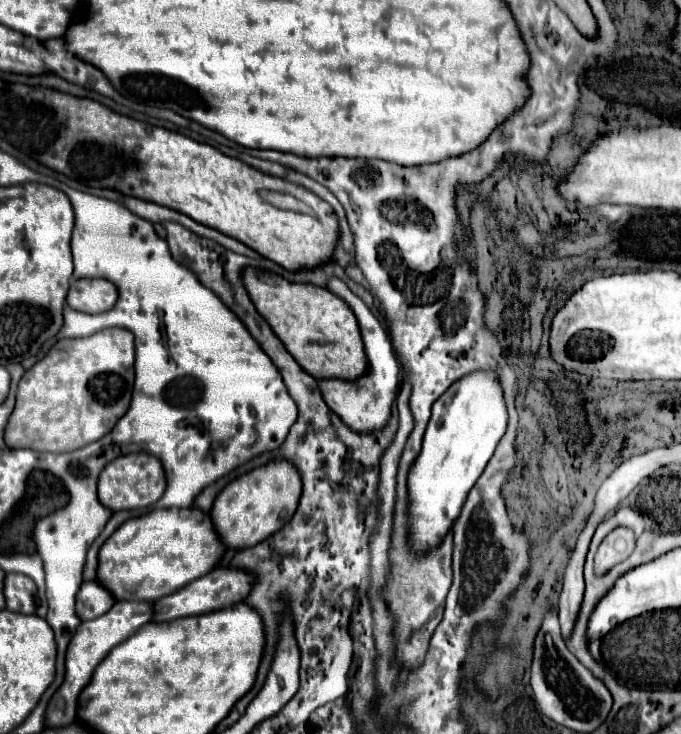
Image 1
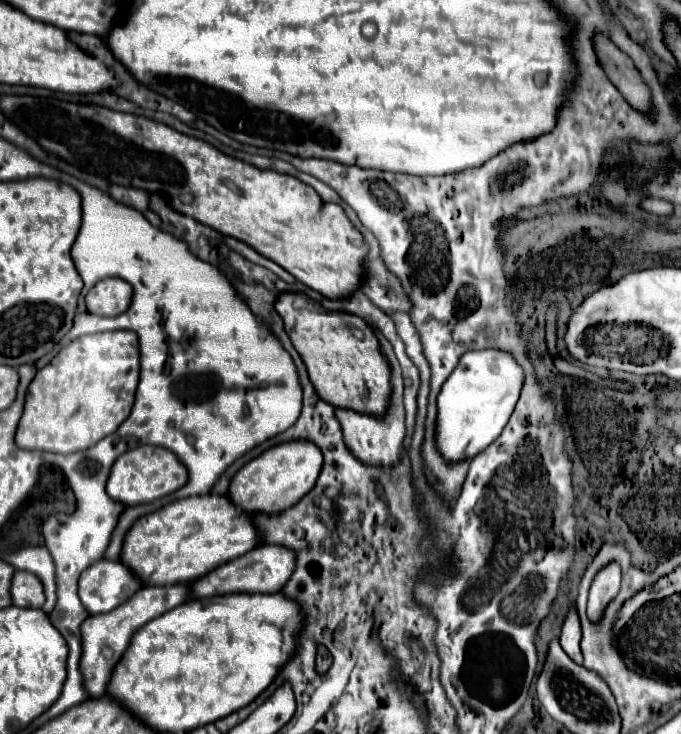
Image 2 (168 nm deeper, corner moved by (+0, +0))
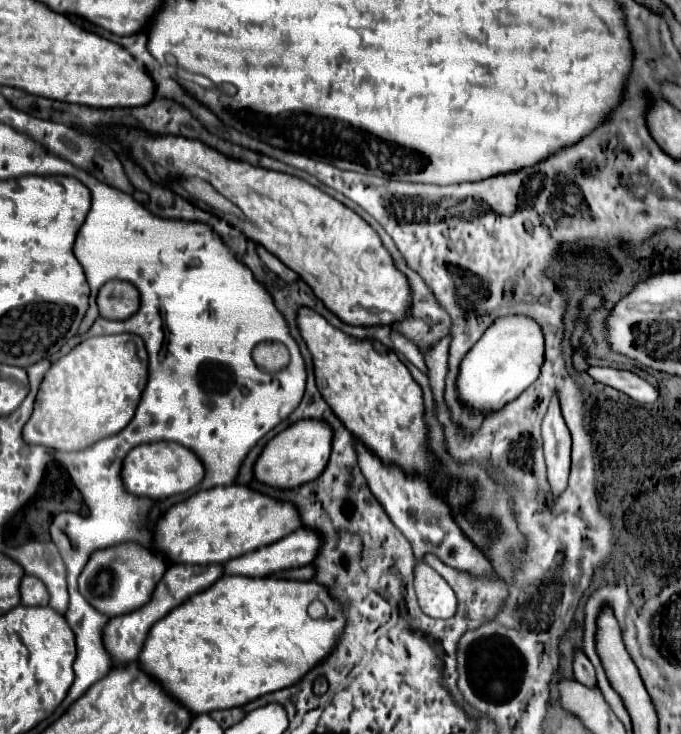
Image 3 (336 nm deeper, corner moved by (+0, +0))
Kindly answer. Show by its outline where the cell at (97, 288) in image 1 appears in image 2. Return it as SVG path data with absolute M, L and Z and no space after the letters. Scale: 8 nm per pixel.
M105 278L89 290L85 302L91 314L117 316L129 308L131 296L133 296L133 288L129 282L121 278Z

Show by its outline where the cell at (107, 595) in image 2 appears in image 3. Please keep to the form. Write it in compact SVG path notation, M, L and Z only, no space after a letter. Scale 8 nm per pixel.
M133 542L117 544L93 552L79 576L79 592L93 608L103 612L105 616L119 616L141 608L151 598L151 592L165 574L165 570L167 564L157 558L149 548L143 548Z

